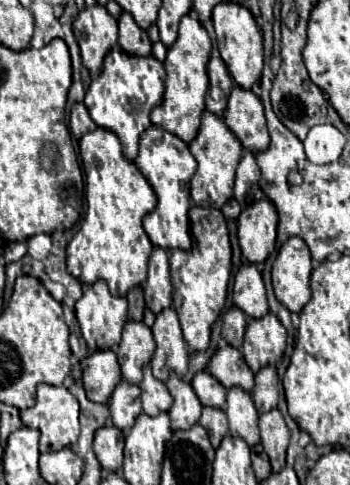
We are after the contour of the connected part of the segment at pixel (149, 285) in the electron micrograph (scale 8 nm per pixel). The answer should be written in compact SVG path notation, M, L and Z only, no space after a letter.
M155 248L149 258L149 276L143 284L145 304L153 314L159 314L165 308L173 306L173 284L169 276L169 254L161 248Z

